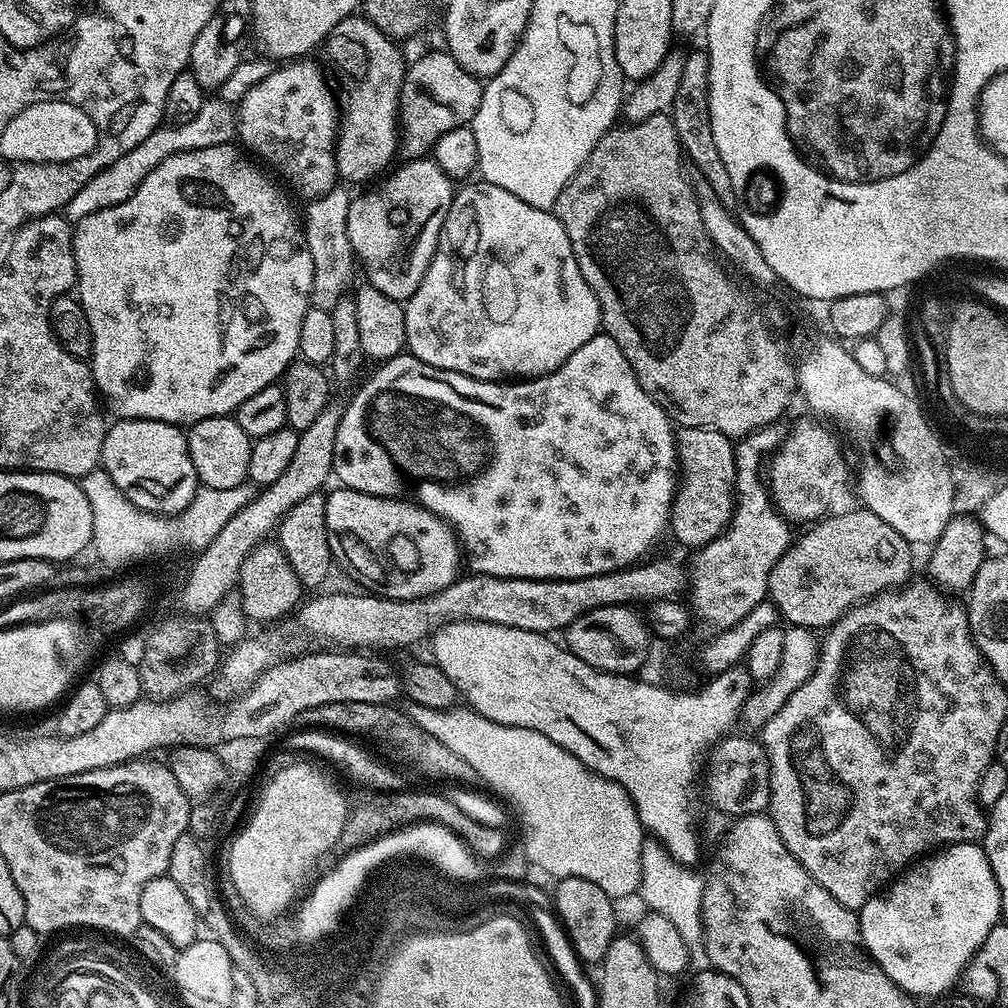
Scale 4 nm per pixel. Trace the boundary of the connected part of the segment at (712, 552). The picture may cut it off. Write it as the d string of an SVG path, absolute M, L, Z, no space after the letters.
M780 422L767 424L765 428L759 428L757 432L750 432L735 441L736 509L732 512L732 520L727 530L714 542L695 553L696 561L690 564L691 607L697 617L705 616L713 620L717 624L715 627L720 630L734 626L766 600L770 570L774 570L778 558L782 558L794 540L794 535L788 529L789 521L778 511L766 487L765 477L764 480L760 477L760 459L775 453L784 443L786 429L782 425Z

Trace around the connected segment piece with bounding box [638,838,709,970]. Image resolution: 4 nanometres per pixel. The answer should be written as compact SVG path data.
M645 839L642 846L639 899L644 899L645 909L648 912L657 912L662 914L662 918L670 918L670 922L674 922L678 934L682 934L682 942L686 942L686 950L692 959L691 967L704 970L709 967L708 951L704 945L704 918L702 916L704 882L699 875L691 876L688 872L691 871L677 864L655 839Z

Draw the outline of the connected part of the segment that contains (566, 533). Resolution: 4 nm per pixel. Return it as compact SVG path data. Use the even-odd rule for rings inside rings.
M598 334L590 338L582 350L574 350L574 354L570 354L558 370L519 382L475 380L454 370L430 366L411 354L401 354L393 360L383 361L377 368L380 369L368 381L365 379L355 389L356 397L348 405L343 405L338 438L334 438L332 471L335 479L343 487L371 496L407 498L427 512L432 512L455 533L467 567L469 564L473 573L527 580L577 580L616 572L619 568L630 568L641 563L651 553L648 551L669 531L672 501L678 489L677 429L665 408L654 402L646 390L642 390L626 354L622 354L614 338Z

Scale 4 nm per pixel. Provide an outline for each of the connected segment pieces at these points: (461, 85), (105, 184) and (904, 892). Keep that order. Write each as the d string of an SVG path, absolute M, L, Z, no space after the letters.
M446 50L428 52L407 65L400 91L402 152L408 158L424 158L442 134L471 125L482 102L481 77L470 74Z
M219 98L205 99L202 110L198 110L198 114L194 114L194 118L190 118L190 122L157 128L155 132L142 138L142 142L138 142L138 146L134 146L134 150L122 154L122 158L118 158L118 162L114 162L110 166L106 166L106 170L94 174L94 178L90 178L90 182L86 182L82 186L82 190L78 190L78 194L74 194L74 198L70 198L70 202L64 205L62 209L64 219L75 222L82 218L90 218L90 214L98 214L98 210L106 210L110 206L118 206L122 202L126 202L126 198L130 198L130 194L134 194L134 190L138 190L142 180L167 156L173 156L179 152L202 150L208 146L233 143L238 136L237 119L237 109L229 101Z
M976 842L970 844L949 844L933 851L931 854L925 855L923 858L917 859L899 879L889 883L879 894L871 896L858 910L858 915L860 917L860 933L864 939L864 949L872 957L872 961L884 971L886 978L890 978L890 982L897 984L898 987L913 998L921 998L920 996L940 998L945 994L951 993L955 989L952 987L955 984L957 987L958 981L964 975L965 968L972 961L972 955L980 949L982 942L986 942L986 934L990 934L990 930L996 924L1001 923L1002 920L998 882L990 870L990 862L986 858L983 847Z

